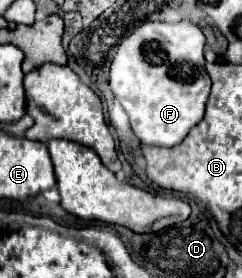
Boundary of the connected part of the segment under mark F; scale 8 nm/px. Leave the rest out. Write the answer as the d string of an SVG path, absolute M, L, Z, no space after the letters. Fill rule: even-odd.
M189 20L177 24L145 22L123 38L111 60L109 86L129 114L131 128L141 144L173 148L203 120L211 92L203 52L205 36Z

